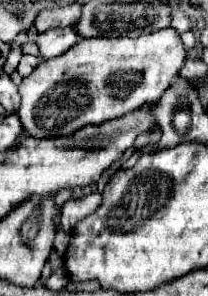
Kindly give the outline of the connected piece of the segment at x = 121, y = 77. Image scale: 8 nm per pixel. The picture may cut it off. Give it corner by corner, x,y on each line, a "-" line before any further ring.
171,27
151,35
141,35
137,39
129,37
81,39
67,53
39,63
31,75
21,79
19,83
21,107
17,115
25,127
25,133
31,137
43,139
43,137
73,135
77,129
85,125
101,125
105,121
123,117
145,103
157,101
161,97
161,91
165,91
165,87
169,87
169,83
173,83
173,79
177,77
179,69
185,63
185,57
187,57
185,45
179,33

